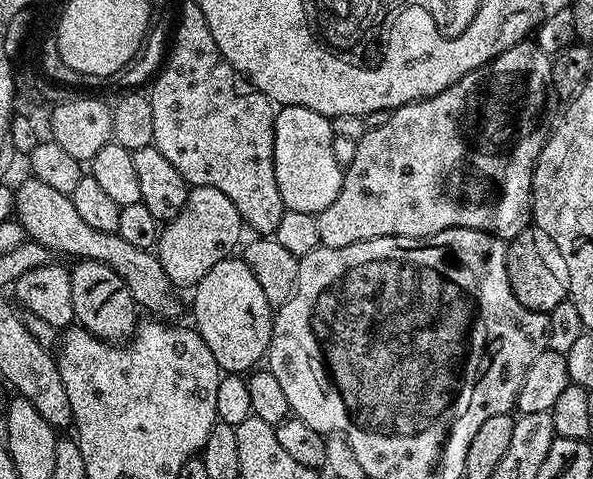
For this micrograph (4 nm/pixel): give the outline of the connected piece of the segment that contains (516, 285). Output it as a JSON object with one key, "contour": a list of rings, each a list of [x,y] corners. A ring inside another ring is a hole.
{"contour":[[[536,226],[525,227],[516,238],[509,240],[506,249],[506,268],[512,293],[516,293],[516,301],[520,301],[520,305],[528,309],[549,313],[569,296],[570,282],[564,253],[556,249],[556,241],[552,241],[548,233]]]}

